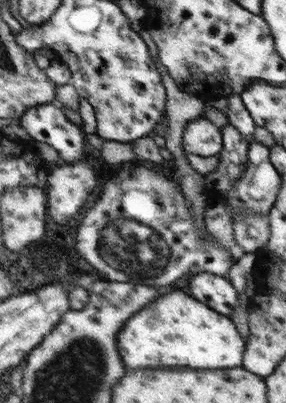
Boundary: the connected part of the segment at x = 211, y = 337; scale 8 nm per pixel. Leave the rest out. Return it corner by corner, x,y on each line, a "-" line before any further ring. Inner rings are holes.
178,290
159,297
154,307
146,307
144,311
140,311
120,335
120,349
128,367
228,369
243,365
242,353
246,351
246,343
238,335
229,316
212,311
210,307

